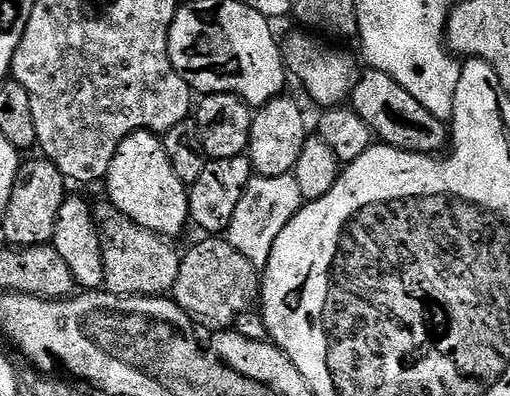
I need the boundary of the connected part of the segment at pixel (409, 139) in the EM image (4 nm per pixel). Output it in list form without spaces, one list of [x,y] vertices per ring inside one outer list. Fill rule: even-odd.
[[[366,68],[357,78],[357,86],[351,94],[351,105],[382,145],[412,153],[437,155],[450,144],[451,133],[446,122],[435,119],[435,115],[431,115],[431,111],[427,111],[427,107],[423,107],[423,103],[419,103],[411,91],[399,87],[399,83],[395,83],[387,71]]]

